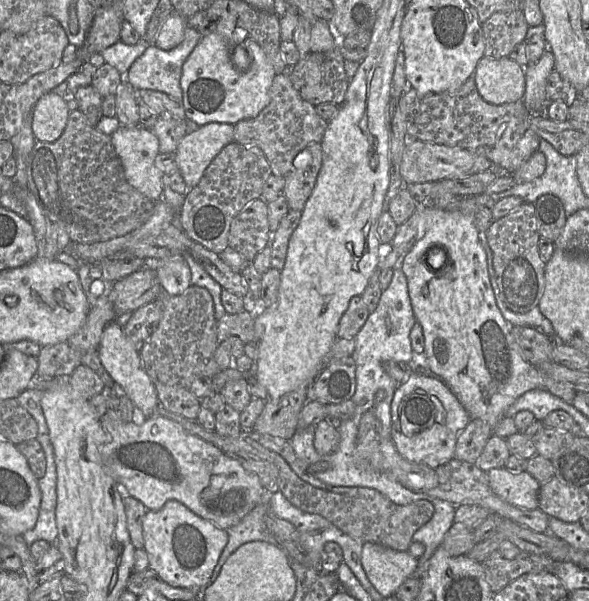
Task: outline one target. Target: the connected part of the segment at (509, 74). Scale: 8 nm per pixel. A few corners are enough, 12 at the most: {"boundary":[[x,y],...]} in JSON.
{"boundary":[[483,56],[473,73],[480,96],[522,101],[524,67]]}

